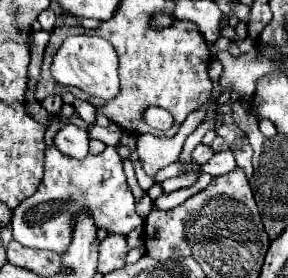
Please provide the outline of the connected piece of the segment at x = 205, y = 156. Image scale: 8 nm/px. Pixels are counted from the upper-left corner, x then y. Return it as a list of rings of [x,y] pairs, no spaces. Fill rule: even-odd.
[[[201,143],[192,153],[192,161],[196,164],[203,165],[207,163],[213,155],[214,151],[212,148]]]

